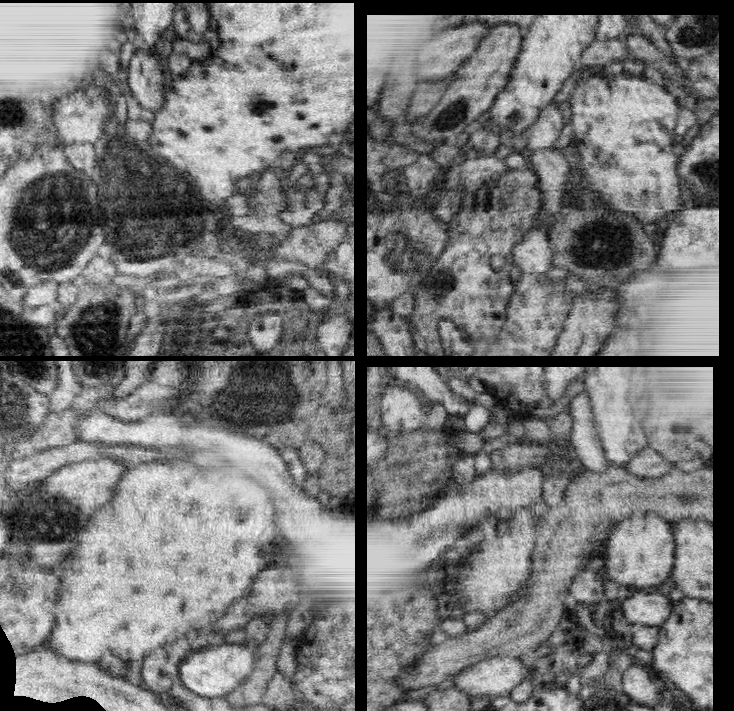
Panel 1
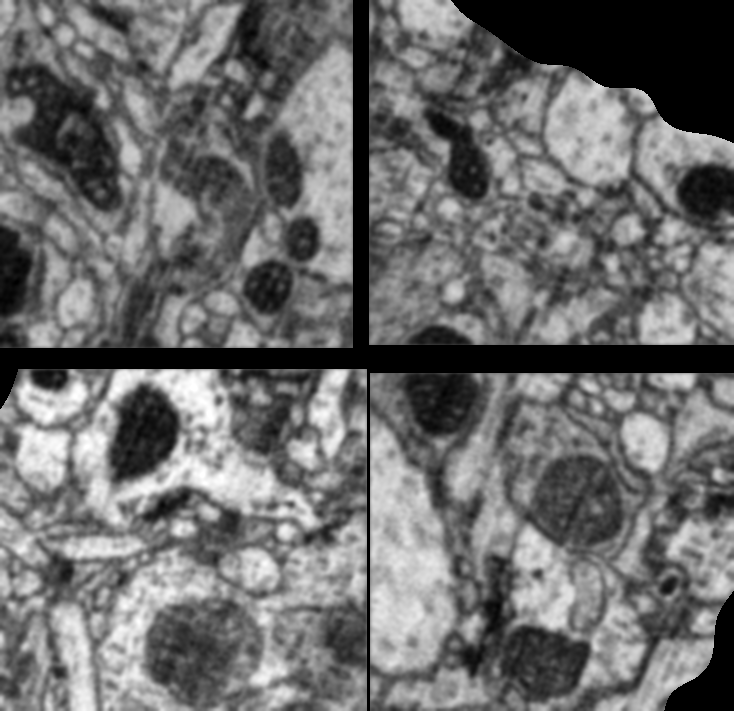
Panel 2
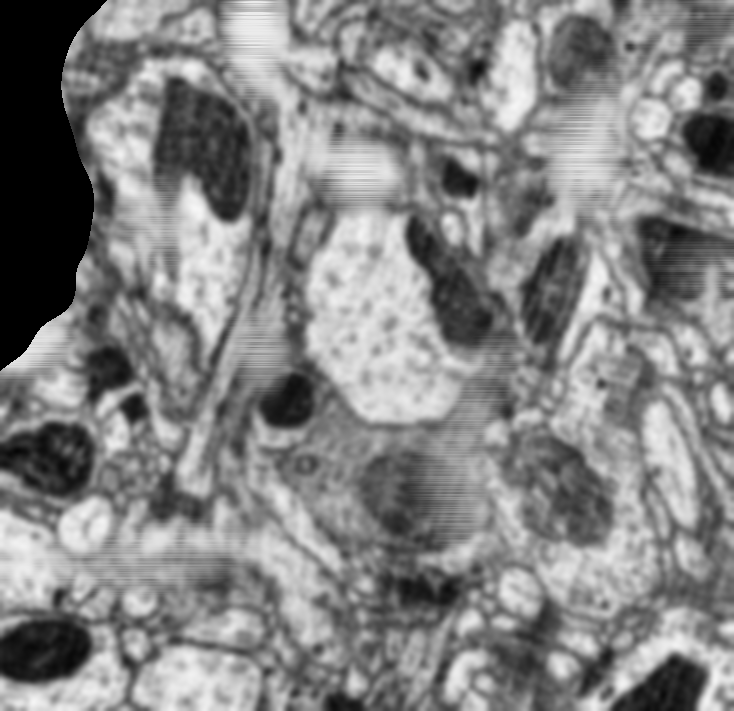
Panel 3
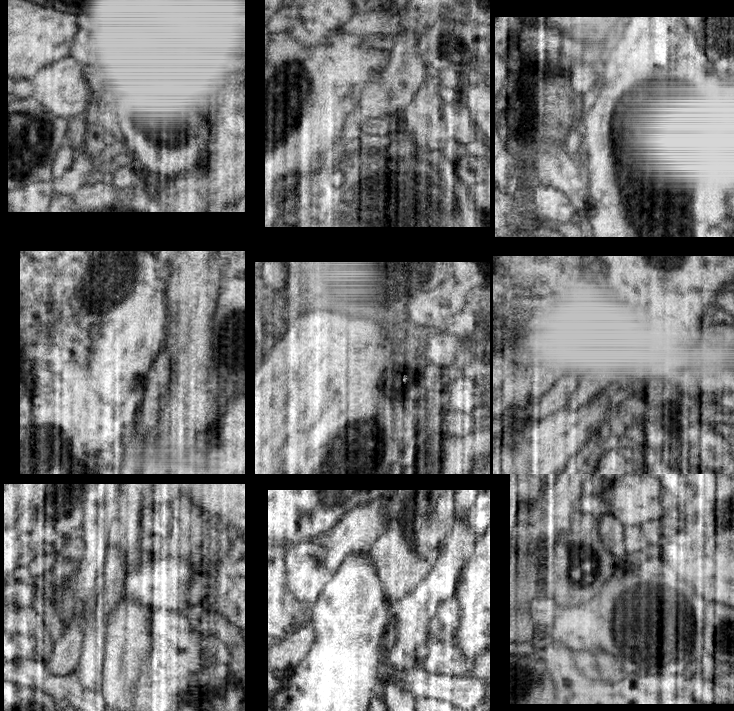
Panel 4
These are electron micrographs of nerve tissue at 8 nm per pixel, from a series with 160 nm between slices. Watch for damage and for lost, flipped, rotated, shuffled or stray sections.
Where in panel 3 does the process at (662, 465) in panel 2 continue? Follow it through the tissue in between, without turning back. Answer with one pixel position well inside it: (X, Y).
(116, 432)

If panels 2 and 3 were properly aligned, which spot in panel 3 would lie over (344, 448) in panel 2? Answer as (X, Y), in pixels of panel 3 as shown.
(436, 693)

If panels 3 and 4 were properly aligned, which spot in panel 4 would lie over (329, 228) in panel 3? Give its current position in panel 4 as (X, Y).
(166, 514)

